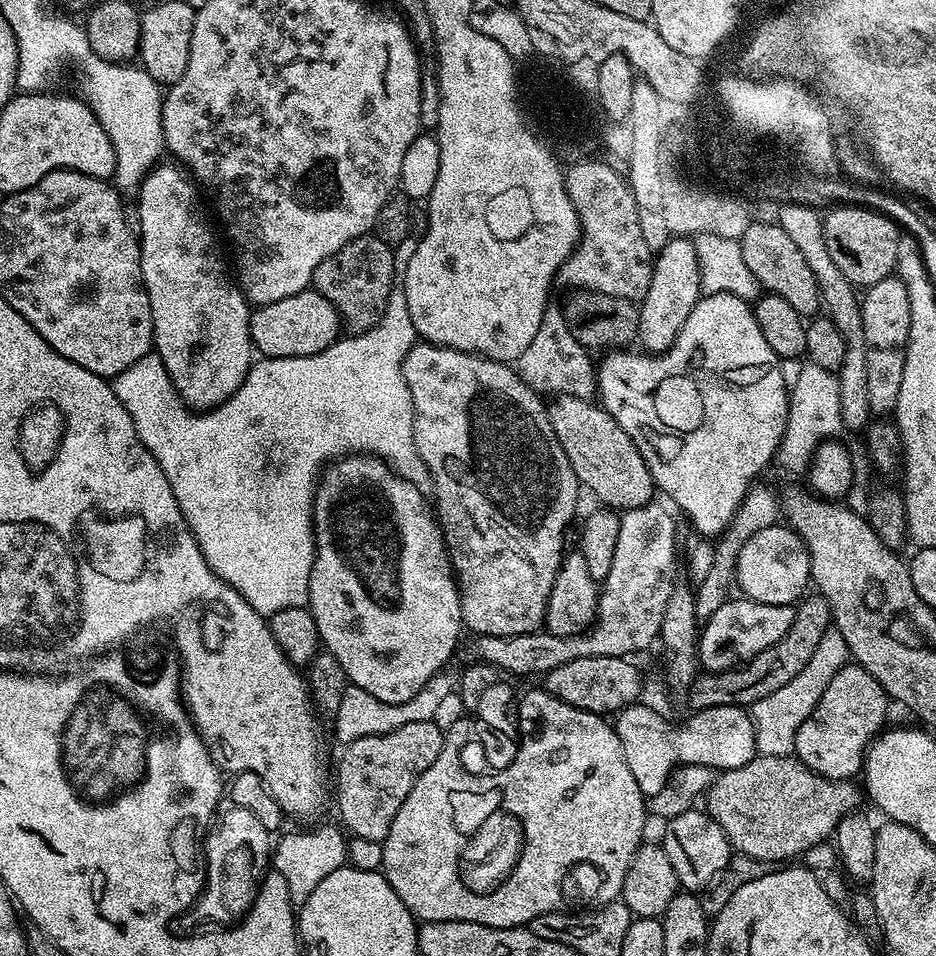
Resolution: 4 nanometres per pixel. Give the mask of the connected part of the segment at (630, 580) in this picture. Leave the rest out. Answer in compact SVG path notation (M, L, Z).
M659 502L646 506L629 508L621 515L618 526L618 546L614 546L614 562L610 565L610 574L602 581L599 589L600 604L596 608L596 622L579 636L555 636L547 630L537 630L518 634L517 636L481 636L475 642L476 656L481 661L494 665L501 673L513 672L516 676L543 677L550 670L558 670L558 666L566 666L566 662L574 662L574 658L594 658L595 656L631 657L631 652L640 652L653 643L657 643L660 627L666 614L666 602L670 602L670 594L676 576L676 524L672 516Z

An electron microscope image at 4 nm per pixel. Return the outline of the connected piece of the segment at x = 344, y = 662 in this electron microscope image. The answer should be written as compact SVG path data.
M349 454L329 463L323 469L316 486L316 499L312 502L312 530L316 537L316 557L310 574L307 607L318 626L321 645L334 658L338 658L342 670L346 670L349 681L361 687L367 693L390 704L403 704L416 694L451 661L456 652L456 643L464 628L460 589L456 587L456 578L452 571L452 561L448 559L448 550L444 543L444 533L434 515L433 505L419 492L417 485L404 479L385 461L375 454Z

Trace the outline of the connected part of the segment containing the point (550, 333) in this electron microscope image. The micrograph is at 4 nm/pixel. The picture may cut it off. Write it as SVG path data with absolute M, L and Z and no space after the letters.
M549 306L544 309L542 326L538 326L538 334L534 334L534 342L530 342L530 346L526 346L526 350L522 350L520 357L514 361L514 367L520 373L520 379L526 382L526 386L530 386L538 394L552 392L551 394L556 396L577 396L583 400L592 400L598 392L596 386L597 365L594 360L592 364L592 356L593 353L580 345L574 338L574 334L570 334L570 326L566 326L563 311L559 307Z

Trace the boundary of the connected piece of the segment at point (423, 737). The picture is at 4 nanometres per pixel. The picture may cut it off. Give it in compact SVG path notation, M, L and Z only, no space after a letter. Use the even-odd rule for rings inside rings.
M430 720L410 722L409 725L400 726L389 733L358 738L343 745L344 753L340 756L340 765L337 768L335 765L334 768L334 804L340 807L339 823L360 840L383 842L386 834L390 834L390 822L394 822L394 814L398 814L402 802L406 802L406 794L414 790L414 782L418 782L418 778L436 761L438 754L444 751L444 736L445 729Z

